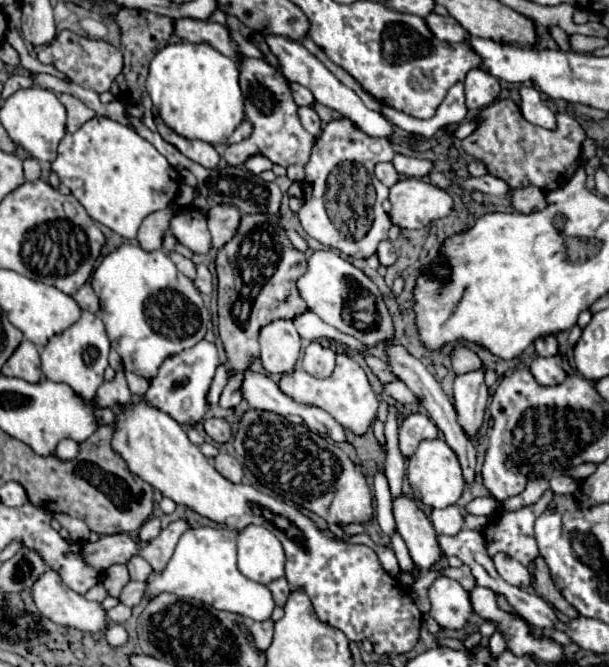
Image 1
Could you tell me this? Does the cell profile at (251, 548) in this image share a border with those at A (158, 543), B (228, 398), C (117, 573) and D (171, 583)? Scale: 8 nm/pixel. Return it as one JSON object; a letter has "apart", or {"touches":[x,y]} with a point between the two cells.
{"A":"apart","B":"apart","C":"apart","D":{"touches":[238,568]}}

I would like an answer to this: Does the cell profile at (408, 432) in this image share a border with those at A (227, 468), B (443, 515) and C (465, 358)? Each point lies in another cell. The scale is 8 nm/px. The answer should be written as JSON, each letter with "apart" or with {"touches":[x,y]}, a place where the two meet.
{"A":"apart","B":"apart","C":"apart"}

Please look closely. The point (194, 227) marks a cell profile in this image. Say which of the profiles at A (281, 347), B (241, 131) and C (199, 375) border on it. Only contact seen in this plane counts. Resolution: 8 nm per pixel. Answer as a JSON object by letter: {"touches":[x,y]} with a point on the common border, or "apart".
{"A":"apart","B":"apart","C":"apart"}

